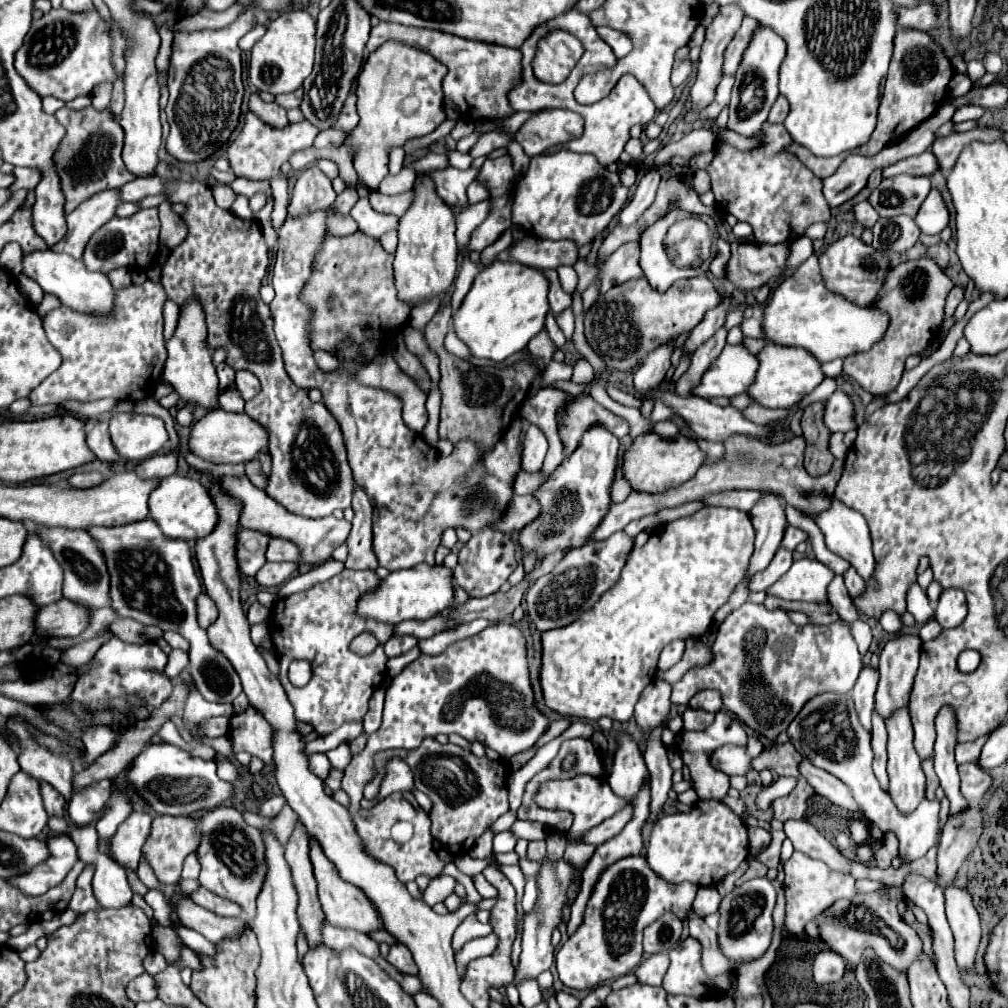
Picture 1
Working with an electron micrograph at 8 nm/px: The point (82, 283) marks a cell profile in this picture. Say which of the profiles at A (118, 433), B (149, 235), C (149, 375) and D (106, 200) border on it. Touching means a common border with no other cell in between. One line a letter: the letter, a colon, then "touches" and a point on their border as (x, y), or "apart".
A: apart
B: touches (91, 270)
C: touches (93, 313)
D: touches (65, 252)

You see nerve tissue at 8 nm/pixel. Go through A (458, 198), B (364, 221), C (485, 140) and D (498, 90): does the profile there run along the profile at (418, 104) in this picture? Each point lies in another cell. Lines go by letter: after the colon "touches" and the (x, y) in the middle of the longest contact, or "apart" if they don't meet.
A: apart
B: touches (365, 185)
C: apart
D: touches (420, 50)

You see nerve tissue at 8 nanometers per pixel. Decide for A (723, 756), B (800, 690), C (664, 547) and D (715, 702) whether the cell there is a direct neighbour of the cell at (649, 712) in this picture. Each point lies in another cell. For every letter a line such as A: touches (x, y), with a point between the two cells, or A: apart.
A: apart
B: touches (670, 696)
C: touches (641, 694)
D: apart

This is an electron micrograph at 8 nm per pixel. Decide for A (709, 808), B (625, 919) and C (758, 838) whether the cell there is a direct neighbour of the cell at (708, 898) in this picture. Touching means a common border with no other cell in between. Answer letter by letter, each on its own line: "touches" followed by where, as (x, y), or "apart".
A: touches (706, 886)
B: touches (694, 897)
C: apart

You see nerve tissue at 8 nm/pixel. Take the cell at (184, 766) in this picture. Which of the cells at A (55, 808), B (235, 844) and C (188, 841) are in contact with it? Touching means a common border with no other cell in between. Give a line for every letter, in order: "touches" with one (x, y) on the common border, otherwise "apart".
A: apart
B: touches (212, 808)
C: touches (173, 815)

